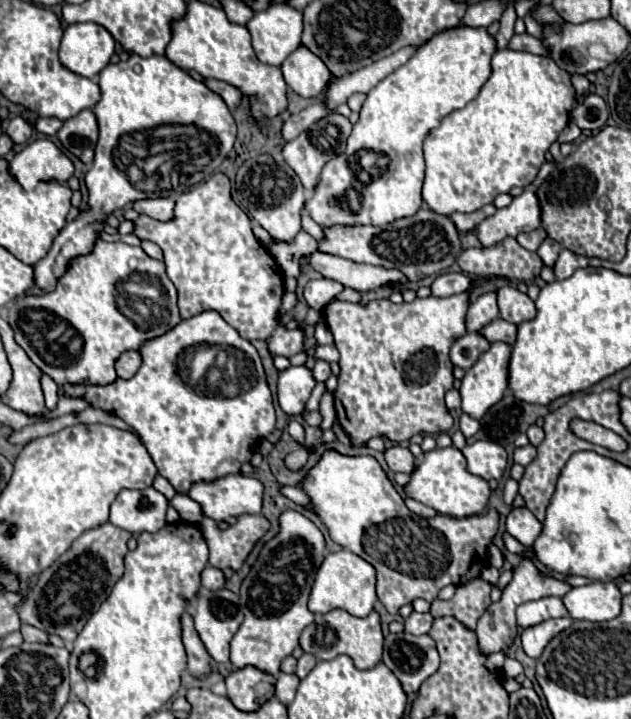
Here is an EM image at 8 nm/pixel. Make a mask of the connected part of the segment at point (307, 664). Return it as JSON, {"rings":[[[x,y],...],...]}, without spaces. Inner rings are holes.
{"rings":[[[304,653],[300,659],[298,659],[298,669],[296,669],[296,675],[300,677],[300,679],[304,679],[312,669],[314,669],[314,665],[316,665],[316,657],[314,655],[310,655],[310,653]]]}

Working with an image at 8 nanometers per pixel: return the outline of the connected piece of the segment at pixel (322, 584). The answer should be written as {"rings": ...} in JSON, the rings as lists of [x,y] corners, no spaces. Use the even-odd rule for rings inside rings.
{"rings":[[[340,549],[336,553],[328,553],[326,559],[322,561],[316,581],[310,591],[308,599],[308,609],[312,613],[328,613],[332,609],[344,609],[350,615],[356,617],[366,617],[370,611],[374,611],[374,603],[378,601],[376,597],[376,571],[370,563],[366,563],[362,557],[354,555],[352,551]]]}

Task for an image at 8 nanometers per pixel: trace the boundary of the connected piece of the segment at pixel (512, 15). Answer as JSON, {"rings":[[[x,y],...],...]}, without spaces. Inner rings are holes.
{"rings":[[[514,3],[509,4],[500,19],[500,29],[495,35],[497,49],[506,48],[510,39],[515,34],[514,24],[517,14],[514,5]]]}

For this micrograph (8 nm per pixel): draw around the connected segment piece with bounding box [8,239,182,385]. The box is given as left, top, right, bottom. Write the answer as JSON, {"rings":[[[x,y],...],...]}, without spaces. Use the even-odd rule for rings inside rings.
{"rings":[[[98,239],[90,255],[78,257],[70,265],[66,275],[58,281],[56,291],[42,297],[16,299],[8,309],[8,323],[14,329],[18,345],[26,351],[32,363],[36,363],[42,373],[52,377],[58,385],[106,385],[118,379],[114,363],[122,351],[138,351],[142,343],[164,335],[182,321],[176,301],[176,287],[168,279],[162,261],[148,257],[140,247]],[[136,271],[158,277],[166,291],[166,313],[160,323],[152,317],[146,319],[146,323],[142,323],[142,319],[130,321],[118,311],[116,299],[122,299],[118,293],[126,295],[126,291],[120,289],[120,283]]]}

